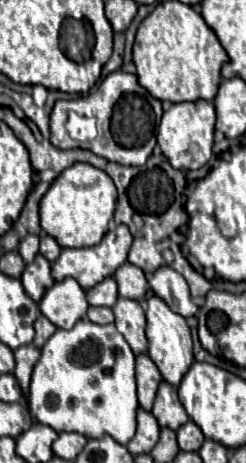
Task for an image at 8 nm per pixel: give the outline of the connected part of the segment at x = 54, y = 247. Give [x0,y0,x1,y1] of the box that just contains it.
[39,234,61,262]

